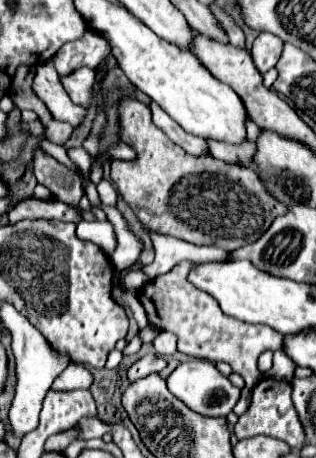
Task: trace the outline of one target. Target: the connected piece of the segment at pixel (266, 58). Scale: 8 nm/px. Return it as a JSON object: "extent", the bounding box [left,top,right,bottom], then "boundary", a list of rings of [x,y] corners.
{"extent":[252,32,282,72],"boundary":[[[260,32],[252,44],[252,60],[260,72],[266,72],[276,66],[282,52],[282,40],[270,32]]]}

